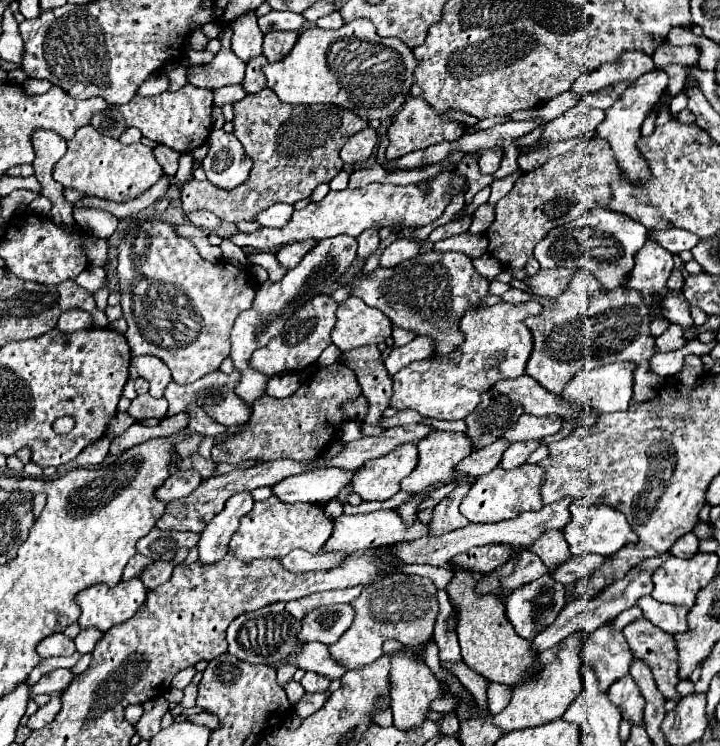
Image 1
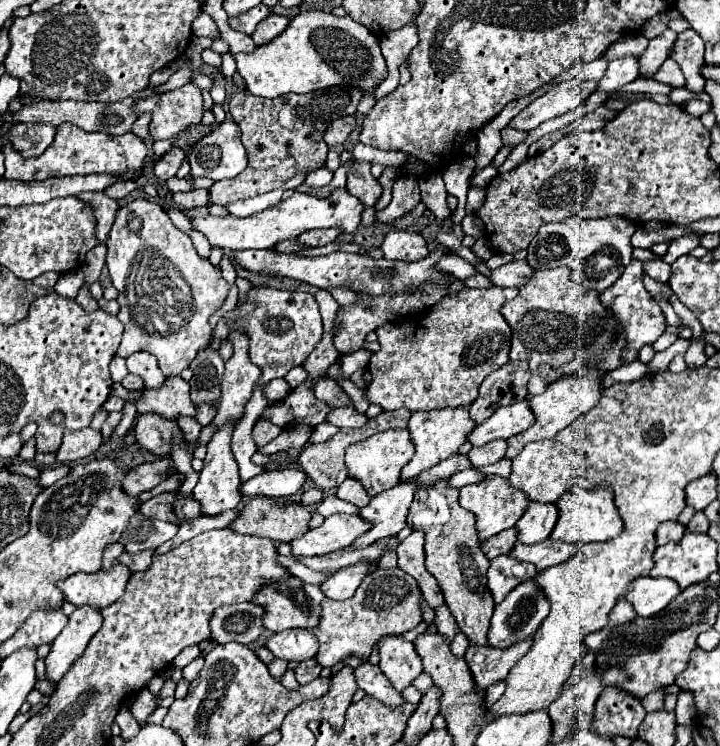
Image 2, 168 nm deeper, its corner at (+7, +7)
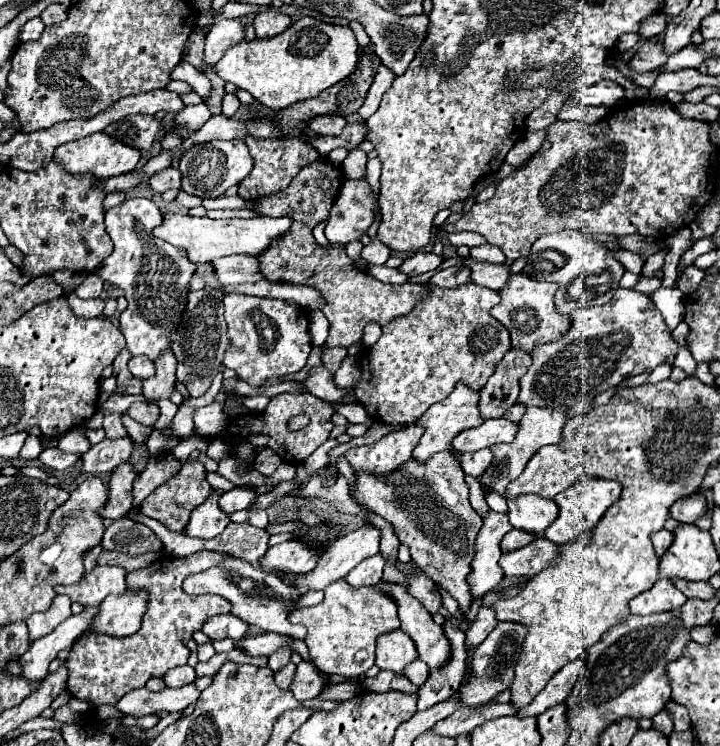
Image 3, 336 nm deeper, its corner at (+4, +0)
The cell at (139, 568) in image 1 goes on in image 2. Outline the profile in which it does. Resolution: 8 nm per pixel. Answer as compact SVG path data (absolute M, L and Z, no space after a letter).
M120 542L108 544L108 546L104 548L104 554L102 554L102 568L110 568L110 566L118 560L118 556L120 556L122 552L124 552L124 548L122 548Z

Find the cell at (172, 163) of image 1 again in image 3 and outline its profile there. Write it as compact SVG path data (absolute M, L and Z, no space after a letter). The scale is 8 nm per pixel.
M169 167L165 171L159 171L149 179L149 185L153 191L163 193L167 189L179 189L181 187L181 171L177 167Z

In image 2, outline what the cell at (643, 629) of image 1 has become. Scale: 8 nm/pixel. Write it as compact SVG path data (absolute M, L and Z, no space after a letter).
M622 598L622 600L618 600L618 604L614 606L614 612L610 612L610 622L612 622L612 624L624 624L624 622L634 620L634 616L636 616L636 612L634 612L632 604L626 602L626 598Z

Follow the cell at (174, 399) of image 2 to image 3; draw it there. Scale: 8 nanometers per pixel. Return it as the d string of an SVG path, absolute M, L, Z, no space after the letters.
M165 353L155 361L157 373L151 379L143 381L143 397L147 403L157 403L161 399L169 399L175 391L175 371L177 371L177 359L173 353Z

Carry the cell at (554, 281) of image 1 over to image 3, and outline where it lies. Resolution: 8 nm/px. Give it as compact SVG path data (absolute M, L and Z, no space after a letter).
M467 259L465 261L467 267L471 267L471 279L477 285L483 285L487 289L493 291L501 291L501 287L505 287L505 283L511 277L511 271L507 265L491 265L491 263L481 263L475 259Z

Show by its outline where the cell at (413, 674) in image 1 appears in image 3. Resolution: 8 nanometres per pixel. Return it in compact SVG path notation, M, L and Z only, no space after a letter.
M401 629L385 633L377 639L377 661L379 669L391 669L395 675L403 675L403 669L417 659L417 651L409 635Z

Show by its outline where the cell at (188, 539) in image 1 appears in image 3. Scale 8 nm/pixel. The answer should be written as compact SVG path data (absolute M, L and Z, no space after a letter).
M117 519L113 525L109 525L101 545L107 551L115 549L133 557L147 553L145 549L163 551L161 539L147 525L131 521L131 519Z

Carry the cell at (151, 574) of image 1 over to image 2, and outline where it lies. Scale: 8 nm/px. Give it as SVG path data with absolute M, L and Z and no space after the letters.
M146 550L146 552L138 552L138 554L128 554L124 552L122 556L118 556L118 562L126 564L130 568L130 572L142 572L150 566L154 550Z

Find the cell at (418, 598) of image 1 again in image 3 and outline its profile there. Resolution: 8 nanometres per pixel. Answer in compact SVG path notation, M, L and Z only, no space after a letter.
M341 579L325 589L325 599L319 605L297 609L289 615L291 623L307 627L305 645L309 647L309 657L319 671L331 675L343 675L347 679L365 675L375 665L375 641L383 633L401 627L397 619L397 603L375 585L349 589Z

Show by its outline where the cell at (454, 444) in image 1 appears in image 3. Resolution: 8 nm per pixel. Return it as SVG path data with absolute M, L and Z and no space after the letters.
M459 383L447 399L443 399L443 401L439 401L439 403L431 405L431 407L425 411L425 415L421 415L421 417L417 419L417 425L421 425L421 427L425 429L425 433L423 433L421 441L419 441L419 445L415 447L413 457L415 457L419 463L425 463L425 459L431 459L435 453L453 451L451 441L453 441L455 435L459 435L459 433L465 431L465 429L479 427L479 425L483 423L483 419L479 417L477 403L479 403L479 393L477 393L477 391L471 391L469 387L465 387L465 385Z

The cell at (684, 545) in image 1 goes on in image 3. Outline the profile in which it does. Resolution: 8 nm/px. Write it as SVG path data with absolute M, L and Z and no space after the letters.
M661 529L661 531L657 531L657 533L653 533L653 535L651 535L651 541L653 541L655 553L661 557L661 555L671 547L671 543L673 543L673 533L671 533L671 531Z

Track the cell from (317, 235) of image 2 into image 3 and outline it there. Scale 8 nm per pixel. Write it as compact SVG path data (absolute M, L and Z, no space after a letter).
M347 181L341 187L337 201L331 207L325 237L331 243L347 245L359 241L373 223L373 211L377 209L377 197L371 193L367 181Z

